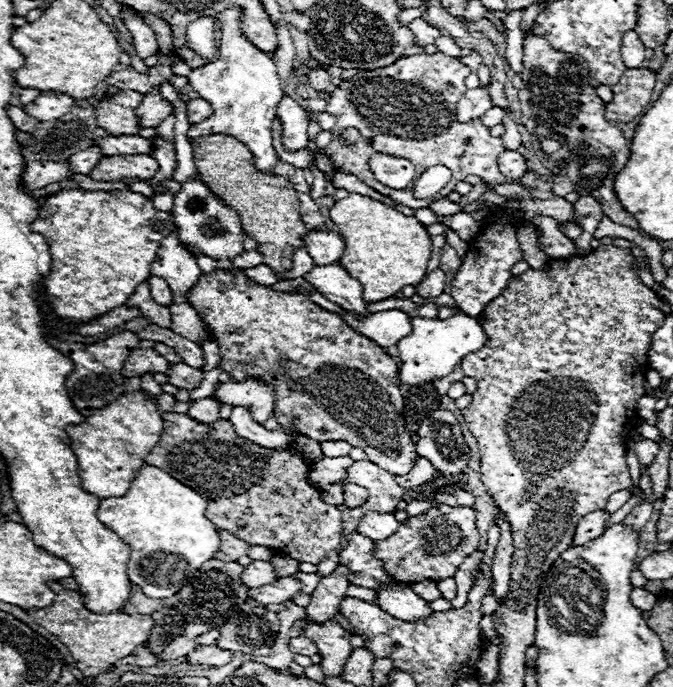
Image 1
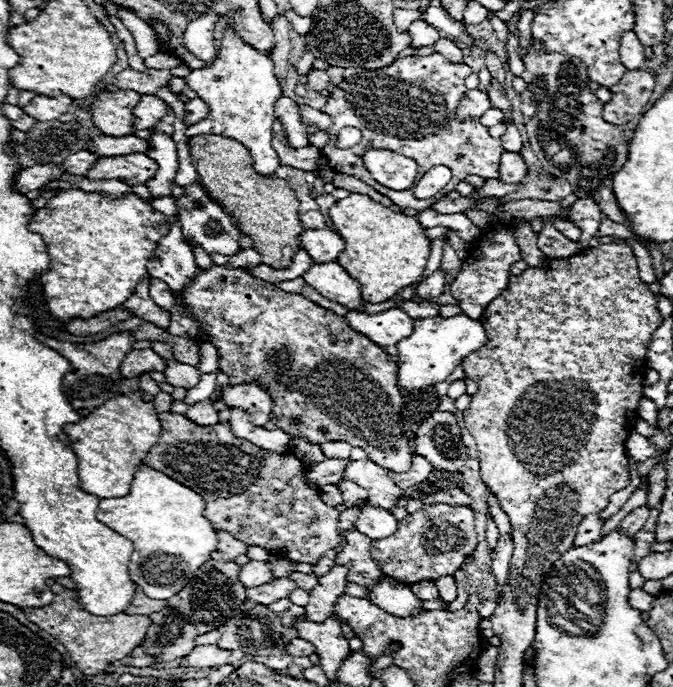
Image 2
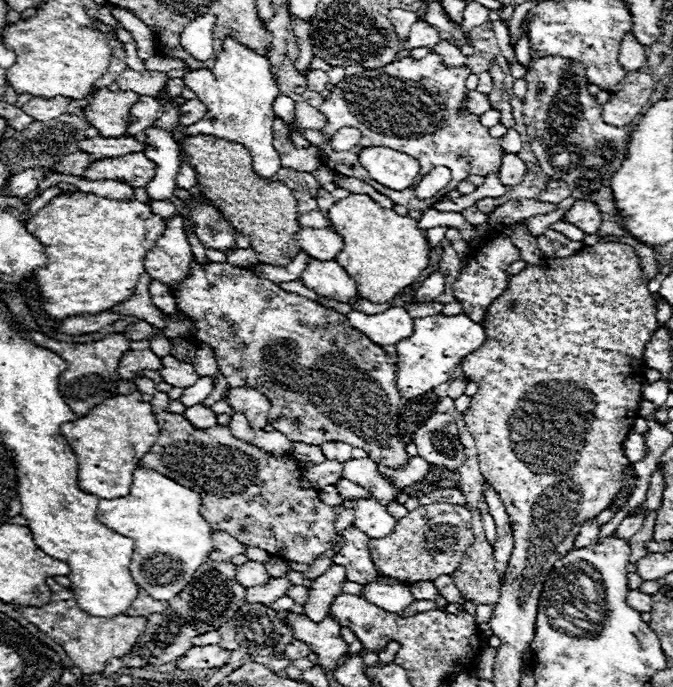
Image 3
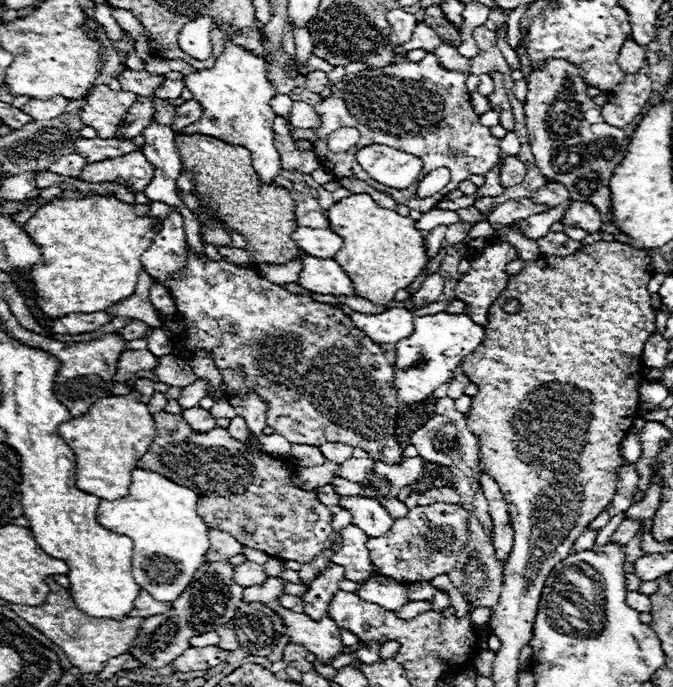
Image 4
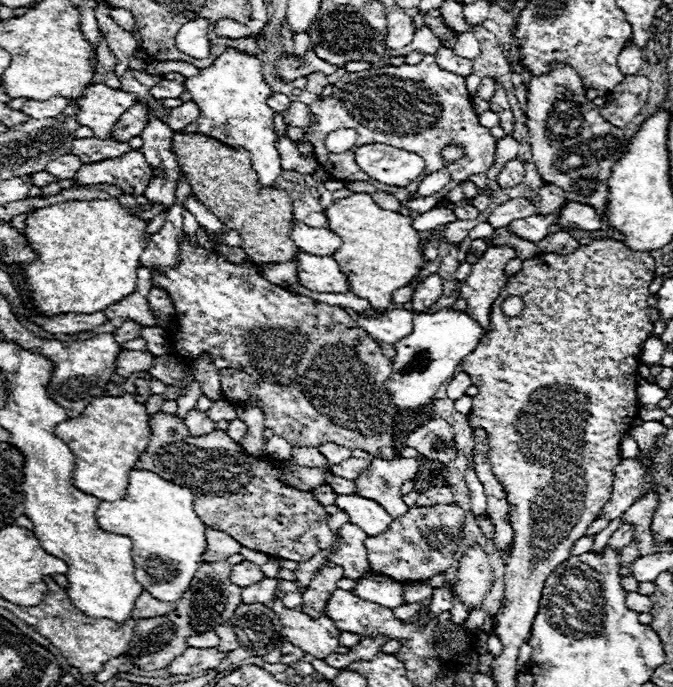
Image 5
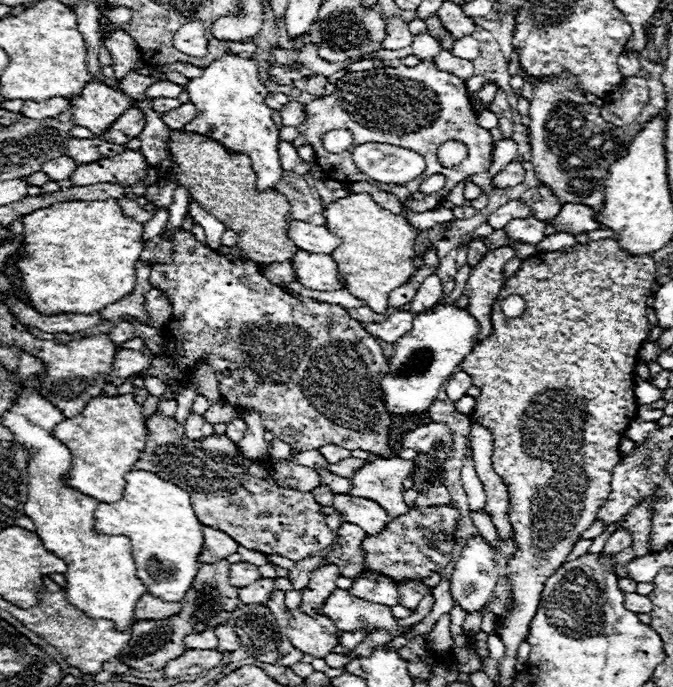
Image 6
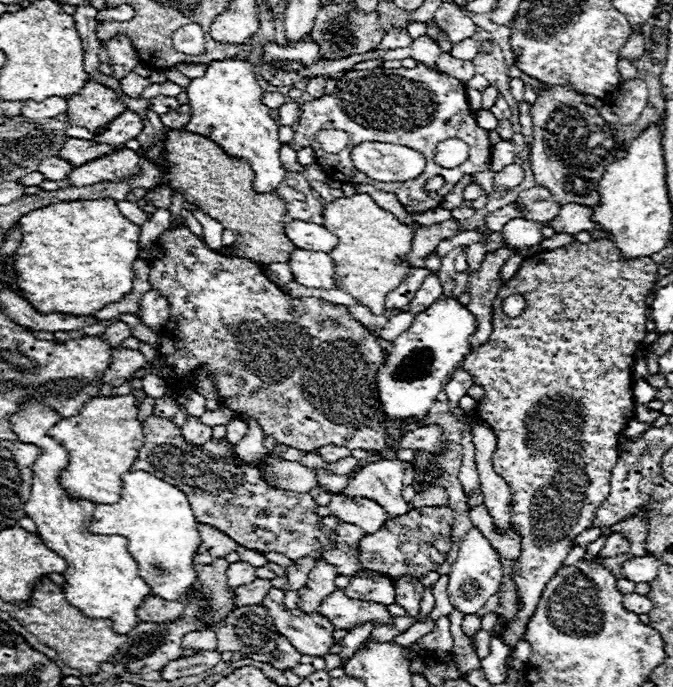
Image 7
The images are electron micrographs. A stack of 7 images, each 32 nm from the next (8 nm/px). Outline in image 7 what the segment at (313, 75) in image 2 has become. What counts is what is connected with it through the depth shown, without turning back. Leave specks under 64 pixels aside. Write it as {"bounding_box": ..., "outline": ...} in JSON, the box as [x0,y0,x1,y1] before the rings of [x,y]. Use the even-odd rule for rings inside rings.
{"bounding_box":[306,78,326,98],"outline":[[[310,78],[308,86],[306,86],[306,92],[312,98],[320,98],[320,96],[324,96],[324,86],[326,86],[326,80],[324,78]]]}

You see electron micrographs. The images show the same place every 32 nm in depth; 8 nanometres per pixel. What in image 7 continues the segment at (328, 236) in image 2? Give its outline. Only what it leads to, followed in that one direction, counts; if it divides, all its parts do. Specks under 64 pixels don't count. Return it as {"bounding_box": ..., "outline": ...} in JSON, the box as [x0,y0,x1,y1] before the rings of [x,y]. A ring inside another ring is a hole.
{"bounding_box":[286,220,338,252],"outline":[[[292,220],[286,224],[286,236],[292,240],[294,246],[314,252],[330,252],[336,248],[338,238],[328,232],[324,226],[304,222],[304,220]]]}

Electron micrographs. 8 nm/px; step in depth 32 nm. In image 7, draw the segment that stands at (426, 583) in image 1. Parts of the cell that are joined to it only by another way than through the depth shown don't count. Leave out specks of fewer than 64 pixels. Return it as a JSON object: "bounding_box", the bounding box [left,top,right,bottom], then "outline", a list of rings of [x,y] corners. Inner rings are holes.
{"bounding_box":[394,576,424,618],"outline":[[[400,576],[400,578],[394,578],[394,584],[396,584],[396,604],[402,606],[406,614],[412,618],[420,616],[420,600],[424,592],[424,586],[420,584],[420,580],[412,576]]]}

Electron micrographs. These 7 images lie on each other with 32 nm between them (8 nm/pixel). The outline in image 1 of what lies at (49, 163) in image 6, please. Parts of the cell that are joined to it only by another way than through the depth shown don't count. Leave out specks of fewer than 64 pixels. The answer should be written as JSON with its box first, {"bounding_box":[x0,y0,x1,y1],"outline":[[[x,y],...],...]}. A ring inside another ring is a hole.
{"bounding_box":[68,148,102,174],"outline":[[[88,148],[84,152],[78,152],[76,156],[68,158],[68,166],[74,174],[88,174],[98,162],[100,162],[102,154],[98,148]]]}

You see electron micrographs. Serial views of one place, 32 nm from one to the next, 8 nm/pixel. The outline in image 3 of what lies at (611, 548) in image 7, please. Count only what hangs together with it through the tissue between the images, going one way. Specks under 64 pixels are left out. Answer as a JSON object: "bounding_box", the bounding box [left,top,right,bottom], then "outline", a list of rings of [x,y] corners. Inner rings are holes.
{"bounding_box":[616,516,644,540],"outline":[[[626,516],[622,524],[616,528],[616,536],[622,540],[630,540],[644,524],[644,516]]]}

